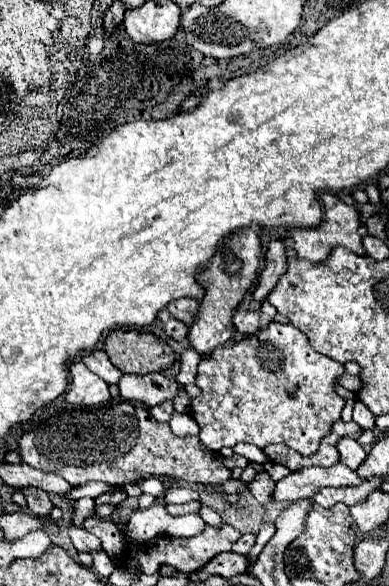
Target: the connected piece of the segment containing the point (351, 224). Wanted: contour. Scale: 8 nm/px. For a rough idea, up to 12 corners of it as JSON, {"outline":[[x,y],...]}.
{"outline":[[320,193],[324,219],[294,227],[298,257],[318,263],[344,245],[364,255],[360,217],[332,193]]}

